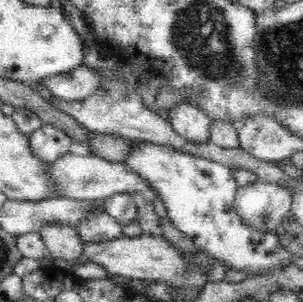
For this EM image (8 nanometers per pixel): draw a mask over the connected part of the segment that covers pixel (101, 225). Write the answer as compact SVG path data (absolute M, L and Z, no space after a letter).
M100 205L98 210L95 210L94 206L94 210L88 212L74 229L86 243L115 240L123 234L123 225L105 211L104 205Z

